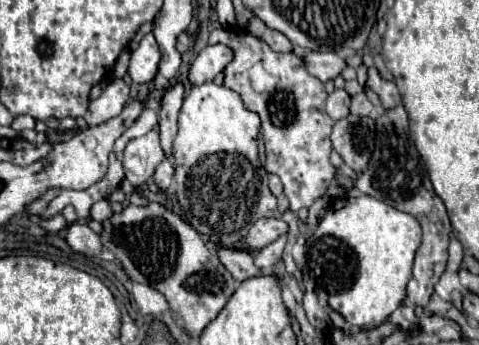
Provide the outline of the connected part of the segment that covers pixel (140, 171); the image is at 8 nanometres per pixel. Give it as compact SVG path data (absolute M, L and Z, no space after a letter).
M153 129L147 135L131 139L123 151L125 179L139 189L155 171L155 167L165 159L159 145L159 131Z

